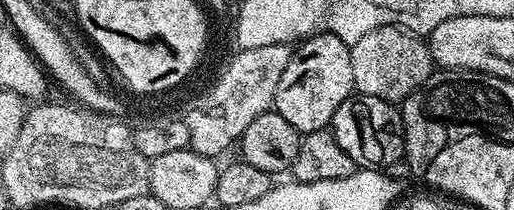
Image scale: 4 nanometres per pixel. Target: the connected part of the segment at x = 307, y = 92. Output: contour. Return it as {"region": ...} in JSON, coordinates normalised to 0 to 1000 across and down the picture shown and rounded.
{"region":[[[623,152],[595,176],[570,233],[560,314],[545,367],[545,400],[537,410],[531,529],[543,533],[553,581],[568,581],[568,600],[582,638],[625,629],[644,605],[650,548],[660,505],[681,471],[689,438],[685,390],[685,276],[681,214],[644,152]]]}

